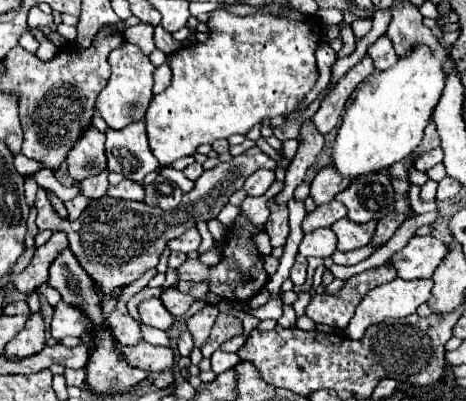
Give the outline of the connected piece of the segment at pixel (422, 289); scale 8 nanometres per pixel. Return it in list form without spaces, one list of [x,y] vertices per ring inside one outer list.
[[[396,278],[388,284],[382,284],[374,290],[370,290],[364,296],[364,300],[358,304],[354,318],[350,320],[350,324],[346,328],[346,336],[352,338],[352,340],[360,340],[360,336],[364,336],[364,332],[372,324],[380,324],[386,318],[404,318],[408,314],[414,314],[420,304],[430,300],[430,296],[432,296],[432,280],[424,280],[424,278],[420,278],[420,280],[400,280],[400,278]]]

